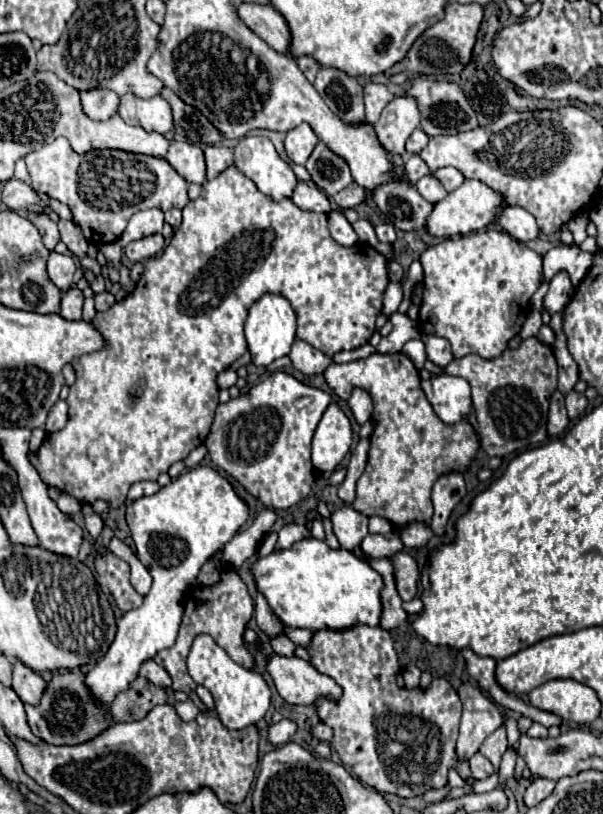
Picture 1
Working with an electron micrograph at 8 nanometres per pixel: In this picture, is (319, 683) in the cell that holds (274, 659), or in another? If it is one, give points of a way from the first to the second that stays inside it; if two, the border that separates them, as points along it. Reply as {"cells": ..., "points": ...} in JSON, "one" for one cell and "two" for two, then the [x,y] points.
{"cells":"one","points":[[318,682]]}

